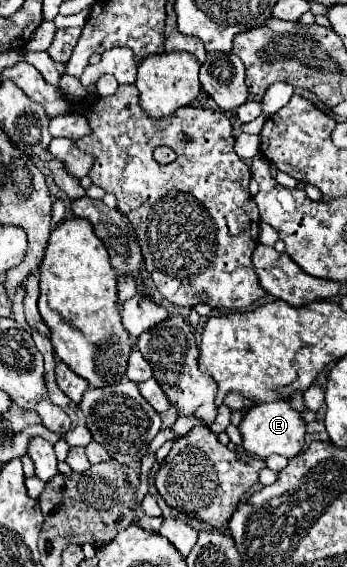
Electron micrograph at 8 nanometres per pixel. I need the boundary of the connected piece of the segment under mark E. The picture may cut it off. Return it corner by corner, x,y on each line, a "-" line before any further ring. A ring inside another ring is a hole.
279,398
271,404
259,404
253,406
243,422
239,424
239,430
243,434
243,448
259,458
267,458
271,454
281,454
285,458
297,456
303,446
305,446
305,432
307,432
307,422
301,418
299,410
291,408
289,398

